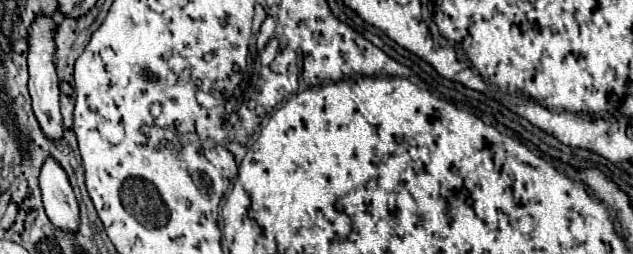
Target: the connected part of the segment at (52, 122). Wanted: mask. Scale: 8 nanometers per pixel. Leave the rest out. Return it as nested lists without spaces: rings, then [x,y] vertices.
[[[38,17],[36,23],[30,29],[30,51],[28,51],[28,71],[30,71],[30,97],[32,97],[32,109],[34,115],[40,123],[40,129],[44,131],[44,135],[50,141],[60,141],[64,137],[64,127],[62,127],[62,115],[60,115],[60,103],[58,103],[58,77],[56,77],[56,69],[54,69],[54,41],[52,41],[52,33],[54,33],[54,21],[48,17]]]

